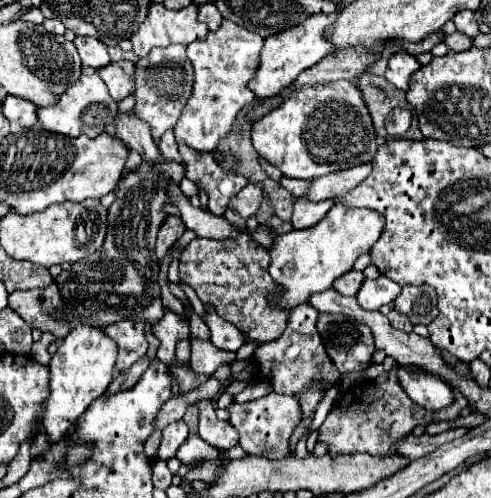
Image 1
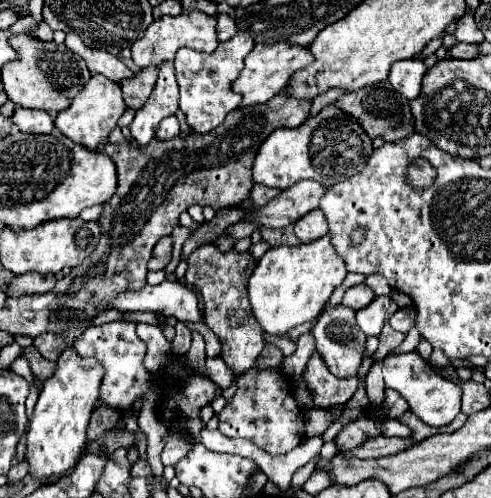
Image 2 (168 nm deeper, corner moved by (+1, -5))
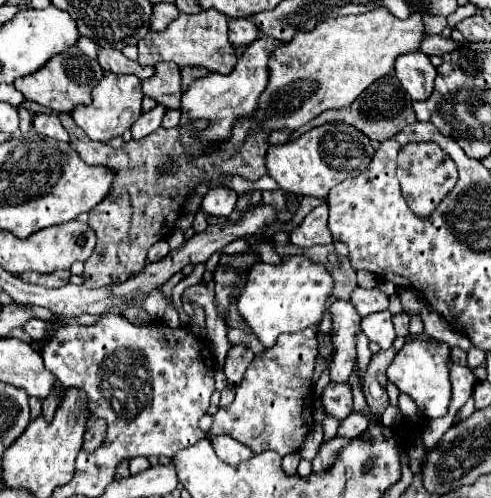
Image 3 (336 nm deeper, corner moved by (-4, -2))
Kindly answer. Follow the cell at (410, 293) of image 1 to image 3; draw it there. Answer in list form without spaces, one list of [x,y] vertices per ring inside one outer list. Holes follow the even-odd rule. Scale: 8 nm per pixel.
[[[398,313],[394,315],[394,327],[396,327],[396,335],[398,337],[406,337],[408,335],[408,323],[410,323],[410,317],[406,313]]]

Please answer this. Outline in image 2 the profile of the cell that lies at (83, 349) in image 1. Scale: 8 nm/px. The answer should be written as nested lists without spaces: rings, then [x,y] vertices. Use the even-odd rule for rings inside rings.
[[[65,348],[57,360],[55,374],[43,384],[33,416],[29,420],[25,460],[29,474],[37,480],[67,476],[87,446],[87,424],[99,402],[99,384],[103,378],[101,364],[95,358],[81,358],[73,348]]]

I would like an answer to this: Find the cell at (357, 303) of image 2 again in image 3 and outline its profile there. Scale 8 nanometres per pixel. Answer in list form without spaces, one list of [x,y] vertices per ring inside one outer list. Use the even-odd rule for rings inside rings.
[[[356,287],[352,291],[352,297],[350,301],[356,305],[356,311],[366,317],[370,313],[376,313],[376,311],[386,311],[388,309],[388,297],[378,289],[362,289],[362,287]]]

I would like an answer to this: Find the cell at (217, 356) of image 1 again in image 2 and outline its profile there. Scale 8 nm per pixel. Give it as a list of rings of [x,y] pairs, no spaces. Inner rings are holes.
[[[177,322],[175,324],[175,330],[177,330],[177,336],[171,342],[173,352],[175,354],[185,354],[189,350],[189,346],[191,346],[191,332],[189,332],[189,328],[183,322]]]

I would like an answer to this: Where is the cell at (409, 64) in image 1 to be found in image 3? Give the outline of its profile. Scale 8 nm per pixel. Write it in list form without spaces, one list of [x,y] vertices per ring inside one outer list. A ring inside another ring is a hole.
[[[422,51],[396,57],[396,77],[414,101],[424,101],[434,89],[436,69]]]

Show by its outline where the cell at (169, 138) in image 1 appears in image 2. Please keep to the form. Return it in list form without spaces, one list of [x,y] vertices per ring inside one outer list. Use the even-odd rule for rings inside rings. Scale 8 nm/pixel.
[[[167,116],[157,128],[157,138],[159,140],[169,140],[177,134],[179,134],[179,120],[175,116]]]

